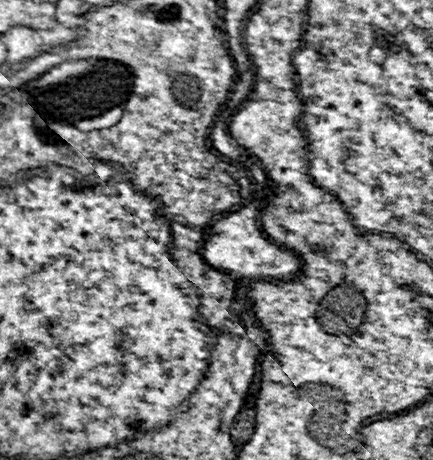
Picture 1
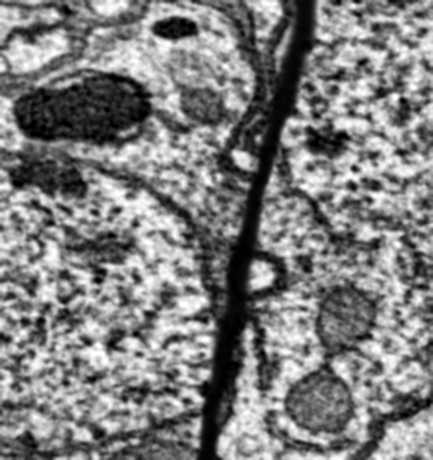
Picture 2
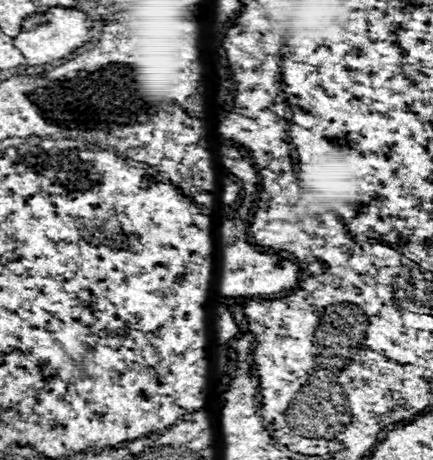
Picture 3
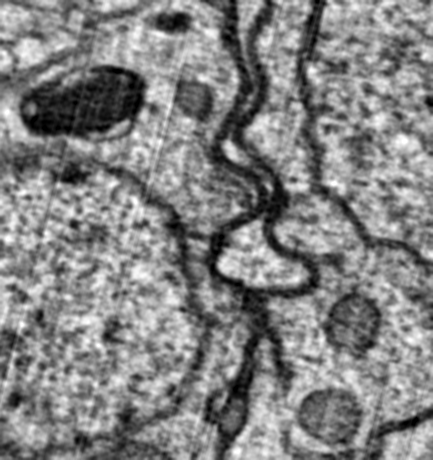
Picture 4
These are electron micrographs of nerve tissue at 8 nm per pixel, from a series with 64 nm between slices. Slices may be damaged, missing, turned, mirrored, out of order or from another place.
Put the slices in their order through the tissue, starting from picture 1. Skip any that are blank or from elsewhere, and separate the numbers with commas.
1, 4, 2, 3

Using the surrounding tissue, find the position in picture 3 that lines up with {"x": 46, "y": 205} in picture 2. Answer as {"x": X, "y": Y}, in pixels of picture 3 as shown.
{"x": 64, "y": 196}

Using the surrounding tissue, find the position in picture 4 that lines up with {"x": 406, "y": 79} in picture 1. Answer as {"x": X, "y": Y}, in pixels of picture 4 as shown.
{"x": 416, "y": 90}

